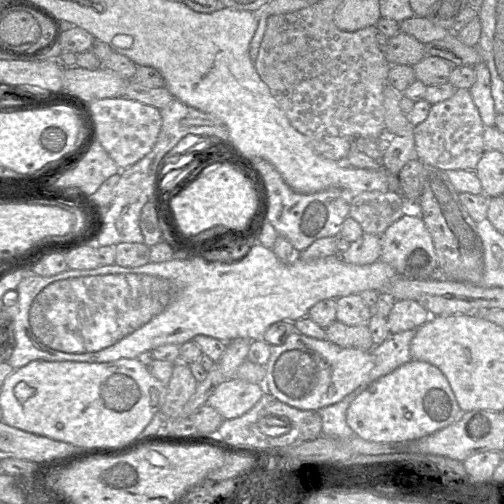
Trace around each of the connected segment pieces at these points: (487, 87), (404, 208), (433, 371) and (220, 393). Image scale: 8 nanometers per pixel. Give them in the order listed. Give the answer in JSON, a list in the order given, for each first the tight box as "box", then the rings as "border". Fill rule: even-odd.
[{"box":[469,62,496,127],"border":[[[485,62],[474,66],[476,81],[469,89],[485,127],[495,126],[496,111],[491,92],[491,76]]]},{"box":[349,191,408,236],"border":[[[365,191],[351,201],[349,216],[356,220],[364,233],[381,236],[408,211],[408,203],[399,191]]]},{"box":[346,360,461,443],"border":[[[410,360],[373,382],[349,405],[346,422],[360,438],[377,443],[415,441],[454,423],[461,410],[446,376],[436,366]]]},{"box":[206,377,264,419],"border":[[[231,377],[218,385],[206,404],[216,409],[223,419],[234,419],[249,411],[264,392],[262,384]]]}]

